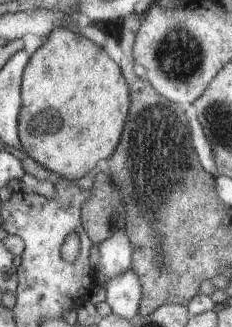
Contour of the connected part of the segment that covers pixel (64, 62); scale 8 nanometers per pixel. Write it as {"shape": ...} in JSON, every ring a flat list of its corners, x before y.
{"shape":[[55,28,46,42,30,55,21,78,21,107,18,130,21,149,52,174,78,182,100,160,107,160,117,150,131,107,126,80,116,61,89,37,70,29]]}

